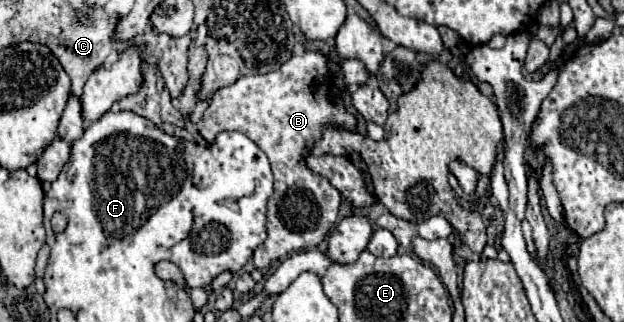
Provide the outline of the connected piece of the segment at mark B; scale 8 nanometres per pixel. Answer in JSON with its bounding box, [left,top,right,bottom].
[198,52,356,270]

